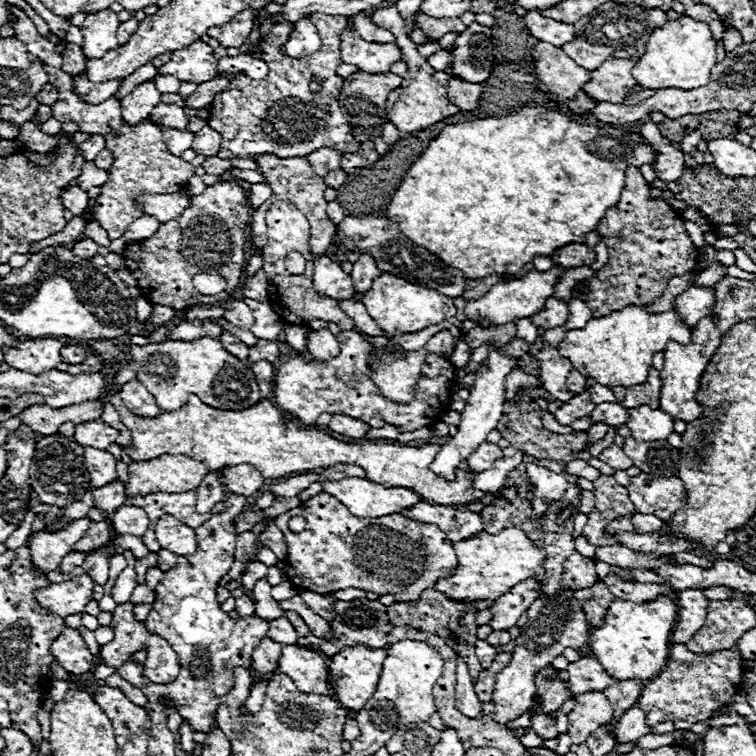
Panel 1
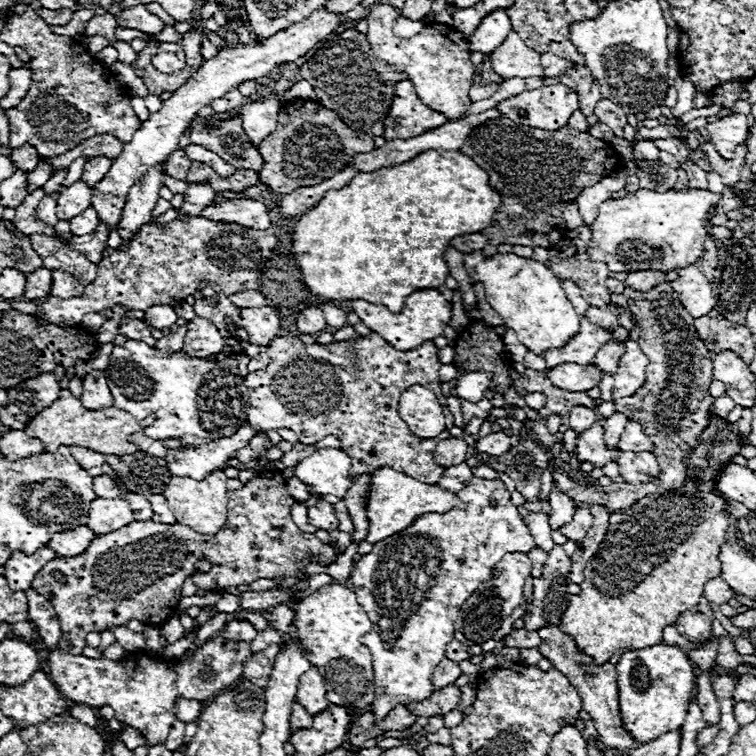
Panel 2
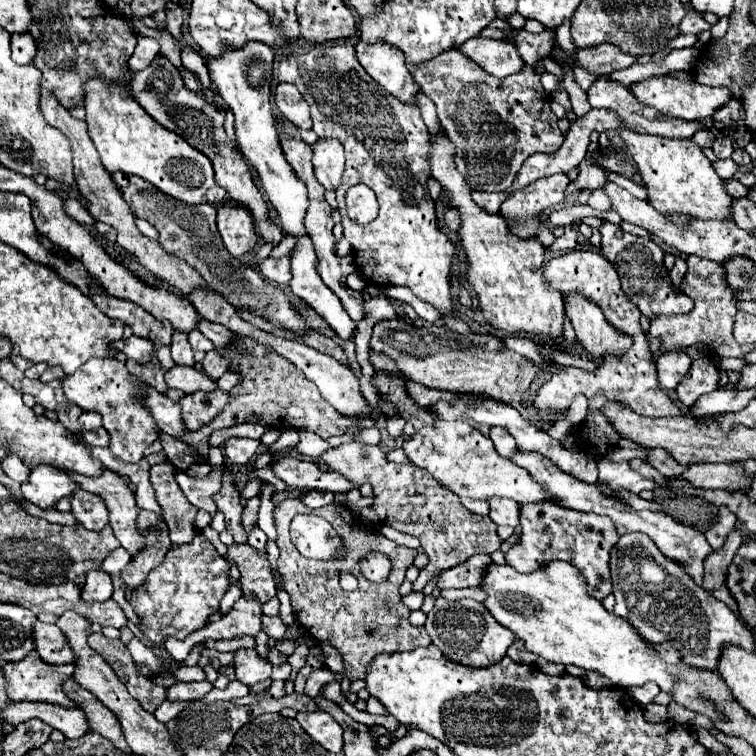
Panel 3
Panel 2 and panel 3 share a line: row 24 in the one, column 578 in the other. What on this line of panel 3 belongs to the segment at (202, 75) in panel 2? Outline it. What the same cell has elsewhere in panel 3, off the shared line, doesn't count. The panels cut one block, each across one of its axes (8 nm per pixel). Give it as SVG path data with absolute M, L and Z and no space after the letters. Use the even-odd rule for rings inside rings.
M572 292L564 300L566 316L572 320L576 338L594 354L624 354L632 346L632 338L616 332L604 318L602 310L590 302L582 292Z

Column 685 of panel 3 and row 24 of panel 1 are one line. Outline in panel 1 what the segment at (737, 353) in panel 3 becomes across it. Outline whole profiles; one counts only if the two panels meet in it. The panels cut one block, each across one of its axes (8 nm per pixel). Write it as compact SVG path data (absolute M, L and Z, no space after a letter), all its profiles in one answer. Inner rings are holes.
M310 14L312 24L320 32L322 46L312 56L292 58L280 54L280 46L294 30L292 22L274 24L268 36L260 37L250 54L261 49L263 60L268 63L268 76L264 80L250 80L246 76L234 76L228 90L218 94L210 104L208 126L222 136L220 158L254 158L254 154L272 152L280 158L308 156L316 148L340 148L340 152L356 152L360 142L352 138L350 124L340 112L338 94L342 78L336 76L340 58L340 34L348 24L346 16Z

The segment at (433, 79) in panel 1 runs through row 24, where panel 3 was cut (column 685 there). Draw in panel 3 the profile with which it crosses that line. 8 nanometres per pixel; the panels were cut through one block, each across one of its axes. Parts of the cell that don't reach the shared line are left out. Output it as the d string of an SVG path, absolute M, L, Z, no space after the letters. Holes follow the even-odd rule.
M702 356L692 362L688 376L682 380L676 392L684 406L692 406L702 394L716 390L716 386L718 386L718 368L708 358Z

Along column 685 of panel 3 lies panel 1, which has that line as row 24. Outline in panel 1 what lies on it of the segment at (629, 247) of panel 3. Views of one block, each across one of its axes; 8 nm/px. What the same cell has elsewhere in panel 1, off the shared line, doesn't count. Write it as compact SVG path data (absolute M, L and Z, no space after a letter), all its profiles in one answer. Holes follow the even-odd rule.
M302 16L296 24L294 30L286 42L286 52L292 58L302 58L308 56L312 52L316 52L316 48L320 48L320 36L314 24L310 24L308 16Z

